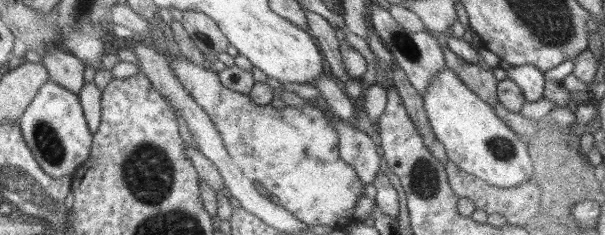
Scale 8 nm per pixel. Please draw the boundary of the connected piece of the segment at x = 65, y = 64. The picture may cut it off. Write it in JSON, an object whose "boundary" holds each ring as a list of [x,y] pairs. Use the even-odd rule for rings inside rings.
{"boundary":[[[52,48],[42,57],[42,64],[49,74],[49,80],[63,86],[66,90],[78,94],[84,83],[85,64],[76,56],[66,54],[58,48]]]}

